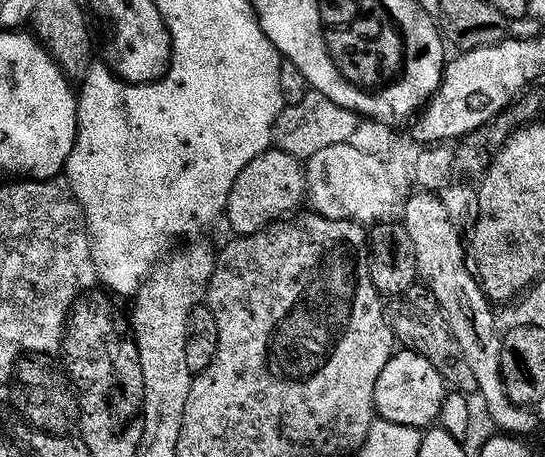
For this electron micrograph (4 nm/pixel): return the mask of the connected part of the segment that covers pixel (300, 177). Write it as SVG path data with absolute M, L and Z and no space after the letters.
M273 146L243 166L231 186L223 216L232 233L249 235L294 213L305 197L305 171L302 163L298 157Z

